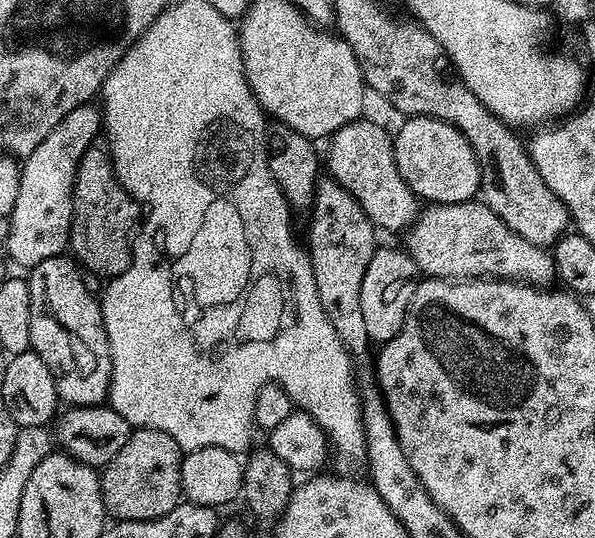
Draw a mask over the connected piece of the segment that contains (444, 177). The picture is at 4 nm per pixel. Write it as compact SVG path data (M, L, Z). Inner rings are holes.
M415 115L404 122L393 135L395 165L418 200L429 205L470 202L481 189L481 166L467 137L455 125L429 115Z

